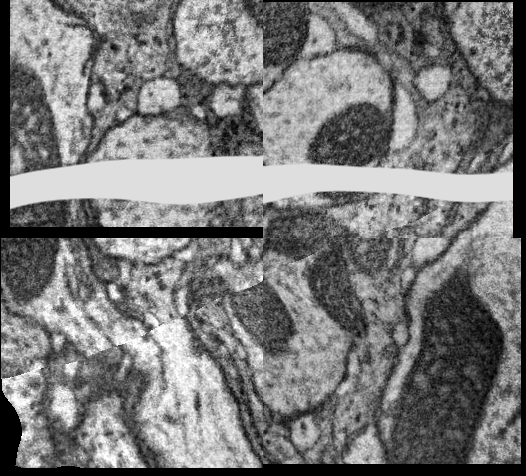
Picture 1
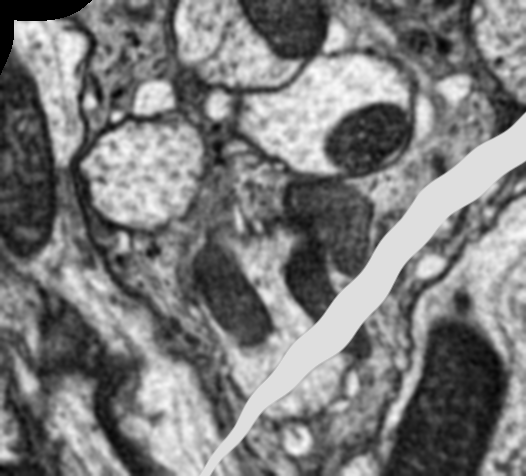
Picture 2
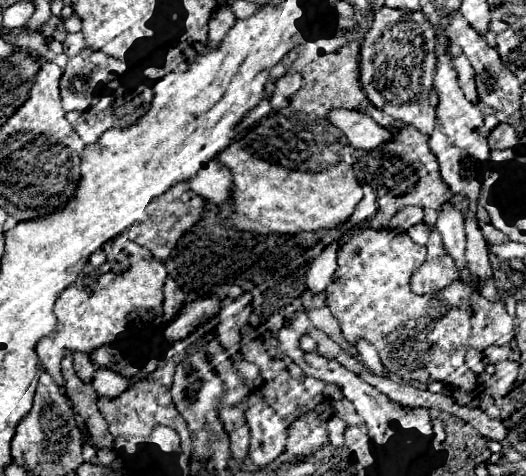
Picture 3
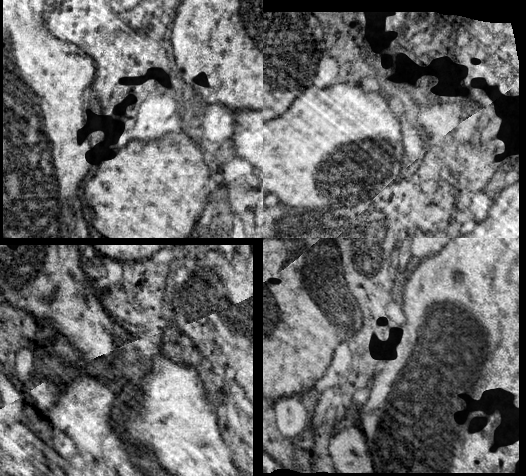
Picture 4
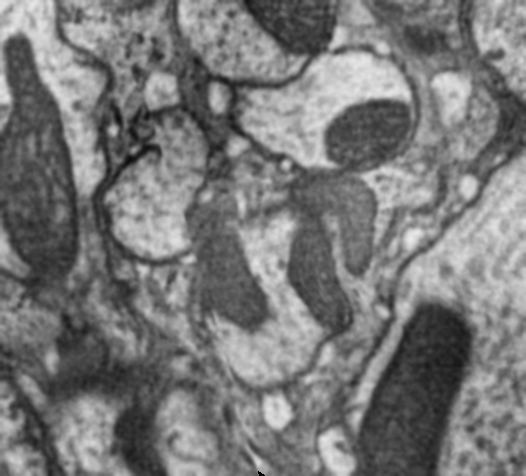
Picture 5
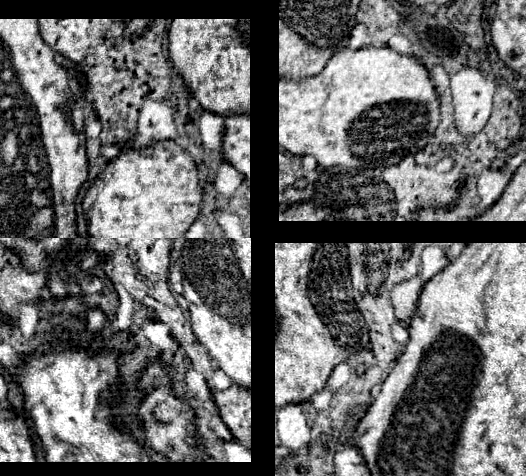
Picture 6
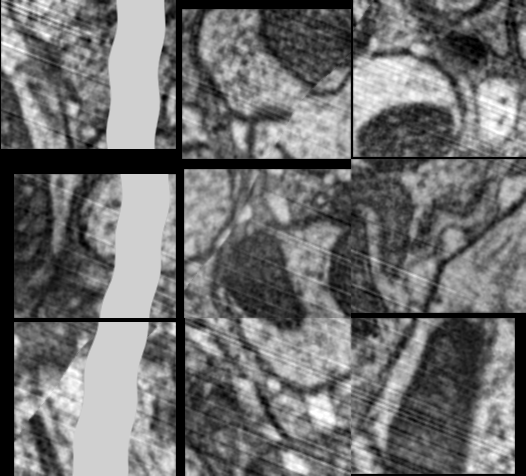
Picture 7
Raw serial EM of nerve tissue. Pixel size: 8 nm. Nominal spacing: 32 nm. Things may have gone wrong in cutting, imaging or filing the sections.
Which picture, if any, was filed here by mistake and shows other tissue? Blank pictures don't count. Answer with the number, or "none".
3

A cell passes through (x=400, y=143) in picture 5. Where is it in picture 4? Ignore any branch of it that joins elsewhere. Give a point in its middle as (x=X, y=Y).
(x=337, y=146)

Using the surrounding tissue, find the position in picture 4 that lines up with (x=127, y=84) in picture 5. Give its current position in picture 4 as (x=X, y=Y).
(x=110, y=75)

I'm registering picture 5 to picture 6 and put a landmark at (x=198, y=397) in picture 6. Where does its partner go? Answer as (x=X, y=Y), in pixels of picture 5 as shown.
(x=218, y=428)

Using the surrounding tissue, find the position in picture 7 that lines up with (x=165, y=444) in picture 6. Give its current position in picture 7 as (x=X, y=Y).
(x=219, y=449)

